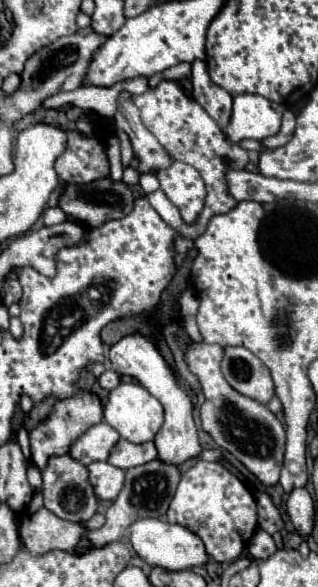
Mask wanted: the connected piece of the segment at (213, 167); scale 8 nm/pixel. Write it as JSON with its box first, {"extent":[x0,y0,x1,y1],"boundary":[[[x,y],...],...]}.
{"extent":[131,81,249,239],"boundary":[[[161,81],[155,89],[143,93],[143,95],[133,95],[131,99],[141,111],[143,125],[157,137],[157,141],[167,149],[167,153],[171,153],[171,157],[177,161],[185,161],[185,163],[193,165],[201,173],[201,177],[207,185],[205,207],[203,207],[201,215],[195,219],[195,223],[191,223],[191,225],[185,223],[185,225],[175,227],[175,231],[179,235],[183,235],[187,239],[197,239],[199,235],[205,233],[205,227],[207,227],[211,215],[227,213],[235,205],[233,197],[227,193],[227,185],[225,185],[227,165],[223,163],[223,157],[237,161],[237,169],[243,169],[249,161],[247,151],[239,145],[229,143],[225,139],[225,135],[221,135],[221,127],[205,113],[205,109],[193,97],[185,95],[179,89],[179,85],[173,81]]]}

